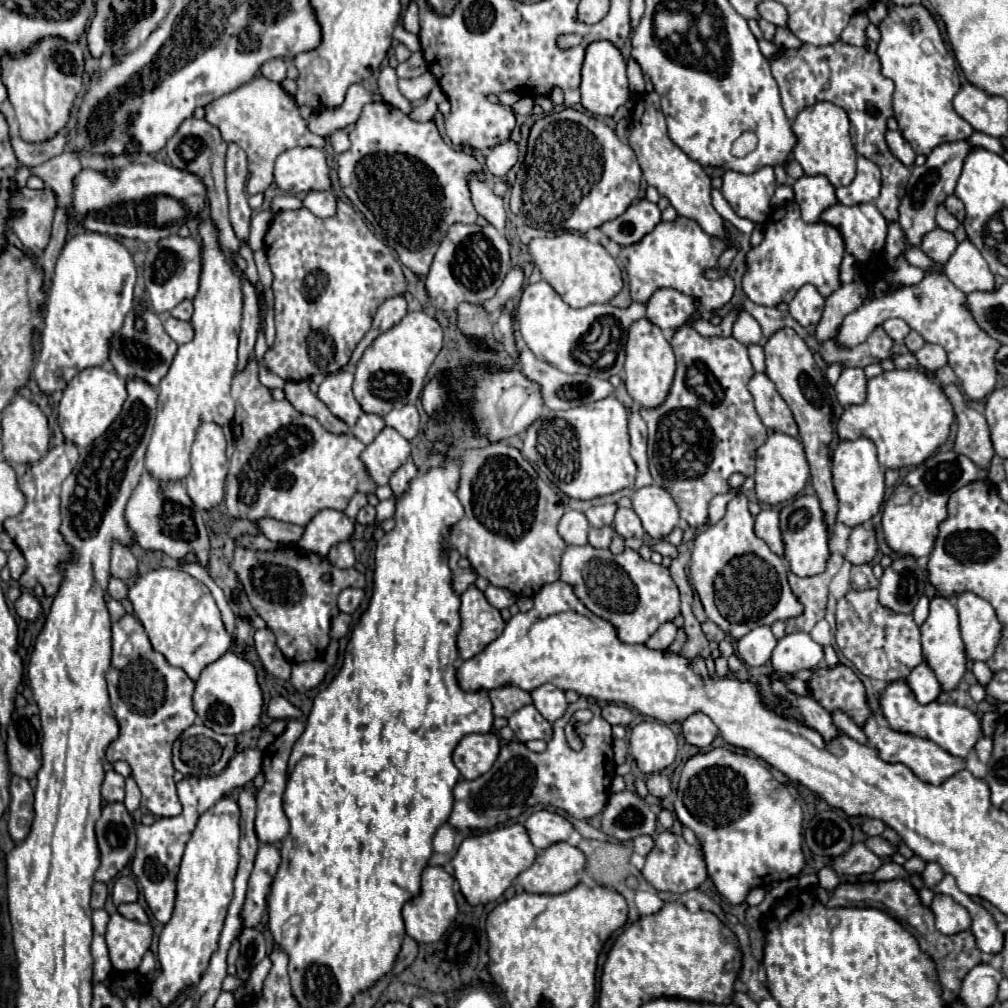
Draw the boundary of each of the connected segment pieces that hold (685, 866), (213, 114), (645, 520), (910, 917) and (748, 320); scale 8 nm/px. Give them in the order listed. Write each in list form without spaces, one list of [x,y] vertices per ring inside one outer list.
[[[664,831],[658,835],[654,849],[646,857],[642,875],[656,891],[672,891],[672,893],[686,893],[686,891],[698,889],[700,883],[704,883],[708,877],[702,851],[694,845],[688,845],[684,837],[674,835],[670,831]]]
[[[256,77],[252,79],[250,83],[238,87],[236,91],[212,101],[208,107],[206,107],[206,121],[216,125],[224,137],[224,141],[234,141],[236,145],[240,145],[246,155],[248,155],[248,183],[246,183],[246,189],[248,189],[248,195],[256,195],[256,193],[262,193],[266,191],[272,183],[274,183],[274,161],[280,153],[284,153],[286,149],[292,149],[292,147],[316,147],[316,149],[324,149],[326,145],[326,139],[320,137],[320,135],[314,135],[308,127],[306,127],[306,121],[300,117],[300,111],[298,111],[298,105],[294,101],[292,95],[288,95],[284,89],[280,89],[278,83],[274,81],[268,81],[264,77]]]
[[[650,485],[634,491],[632,505],[642,521],[642,527],[656,541],[668,537],[680,523],[676,503],[672,501],[670,493],[666,493],[658,485]]]
[[[904,879],[842,883],[836,887],[836,891],[832,893],[832,897],[828,901],[828,907],[878,907],[878,905],[884,905],[886,913],[890,913],[898,923],[902,923],[902,927],[906,927],[918,939],[920,949],[926,951],[928,955],[932,955],[936,969],[938,969],[940,983],[942,983],[942,997],[948,1005],[958,997],[958,991],[962,987],[962,979],[966,977],[966,973],[978,963],[992,961],[992,955],[982,953],[976,947],[976,941],[970,931],[962,931],[960,935],[942,935],[940,931],[936,931],[932,911],[920,903],[918,891]]]
[[[738,311],[736,321],[734,321],[734,331],[732,337],[738,339],[742,345],[752,345],[762,341],[762,329],[756,325],[756,319],[748,311]]]

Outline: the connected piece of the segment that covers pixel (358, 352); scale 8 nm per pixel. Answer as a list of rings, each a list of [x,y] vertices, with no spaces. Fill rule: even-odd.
[[[394,297],[394,299],[388,299],[380,305],[380,309],[376,311],[374,315],[374,321],[372,321],[372,329],[362,337],[362,341],[356,345],[348,365],[356,365],[364,353],[364,349],[378,337],[382,335],[384,331],[388,331],[390,327],[394,327],[402,317],[406,315],[406,299],[404,297]]]

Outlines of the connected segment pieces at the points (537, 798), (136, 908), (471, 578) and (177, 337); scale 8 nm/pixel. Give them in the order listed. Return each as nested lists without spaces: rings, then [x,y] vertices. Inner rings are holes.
[[[580,697],[578,703],[570,705],[566,715],[554,721],[554,737],[548,743],[544,753],[532,753],[524,743],[512,739],[500,749],[498,759],[486,775],[480,775],[476,781],[460,781],[454,787],[454,809],[448,823],[454,829],[486,829],[506,823],[522,815],[526,807],[544,805],[566,811],[576,819],[590,819],[598,815],[610,797],[610,781],[616,775],[614,753],[612,753],[612,731],[610,725],[602,719],[600,713],[594,713],[592,721],[578,725],[578,733],[584,741],[584,747],[576,753],[568,747],[564,737],[564,727],[570,721],[572,713],[578,709],[598,711],[600,707],[586,697]]]
[[[126,903],[126,905],[120,905],[120,907],[118,907],[118,913],[124,915],[126,919],[132,919],[132,921],[138,921],[138,923],[150,923],[146,911],[144,911],[138,903]]]
[[[452,563],[450,569],[452,569],[452,589],[456,595],[462,595],[476,581],[476,573],[472,567],[462,569],[456,563]]]
[[[168,317],[164,321],[164,329],[178,345],[184,345],[184,343],[192,341],[192,337],[194,337],[194,329],[192,329],[190,321],[180,321],[180,319]]]

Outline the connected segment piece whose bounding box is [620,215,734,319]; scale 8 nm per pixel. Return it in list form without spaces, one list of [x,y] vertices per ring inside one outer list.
[[[680,215],[672,223],[658,223],[654,231],[648,233],[638,245],[630,245],[620,251],[622,267],[630,279],[632,301],[646,303],[656,289],[670,287],[684,295],[696,295],[702,303],[702,317],[710,319],[712,313],[724,307],[734,295],[734,281],[728,275],[722,275],[714,281],[702,277],[702,271],[712,269],[726,247],[726,239],[716,239],[708,235],[696,221],[684,215]]]

